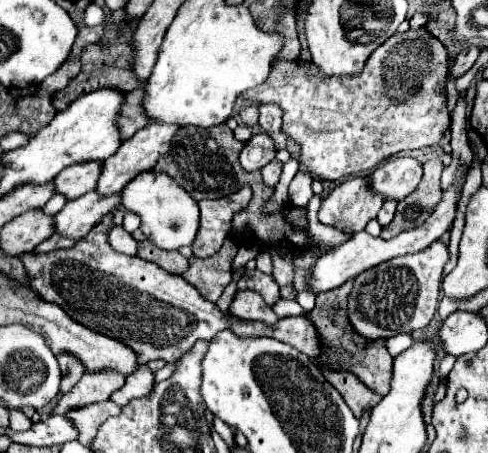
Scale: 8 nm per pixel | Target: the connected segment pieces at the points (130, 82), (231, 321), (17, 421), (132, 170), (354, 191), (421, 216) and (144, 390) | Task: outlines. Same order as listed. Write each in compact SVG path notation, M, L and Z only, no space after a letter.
M127 35L127 41L119 41L115 45L111 45L111 49L103 49L103 45L99 43L93 43L93 45L87 45L81 53L81 73L67 85L67 89L55 93L53 97L53 105L57 111L65 111L77 97L85 95L85 93L91 93L95 89L101 89L101 87L119 87L119 89L125 89L125 91L133 91L133 89L143 89L147 85L147 81L141 81L137 75L135 75L135 49L131 49L129 45L129 35Z
M113 213L103 217L83 241L71 249L49 251L43 255L23 253L19 259L25 265L29 285L47 301L63 305L67 315L95 333L113 337L131 349L135 349L141 363L151 359L165 359L175 363L197 339L215 337L219 329L231 329L241 337L273 337L299 349L301 353L315 359L319 353L319 341L315 341L315 329L307 317L283 317L273 325L263 321L243 321L235 315L225 315L221 309L199 295L181 275L167 273L155 263L139 257L117 253L107 243L107 233L113 227Z
M11 409L11 423L9 423L9 427L13 431L25 431L31 425L33 425L33 419L29 419L21 409Z
M149 123L147 127L139 129L133 137L129 137L127 141L123 141L123 145L119 147L119 151L115 155L111 155L107 161L103 161L103 173L97 185L97 191L103 195L113 195L119 193L129 181L133 181L139 173L151 171L155 167L155 163L159 161L159 157L163 157L169 149L171 149L171 141L173 135L179 131L179 125L167 125L167 123Z
M351 177L337 185L319 209L319 221L343 233L357 233L377 217L385 197L371 187L367 177Z
M431 159L423 165L423 181L419 183L419 189L399 201L395 219L387 227L383 227L381 239L393 239L407 229L423 225L423 221L431 215L431 209L439 203L443 163L439 159Z
M141 365L133 375L127 377L125 385L121 389L117 389L109 399L113 403L117 403L119 407L125 407L127 401L149 395L151 387L153 387L153 371L147 365Z

